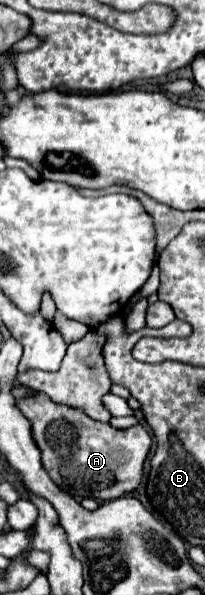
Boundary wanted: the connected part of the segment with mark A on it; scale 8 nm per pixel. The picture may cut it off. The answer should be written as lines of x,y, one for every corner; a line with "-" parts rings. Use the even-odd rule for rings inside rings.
43,392
19,398
17,406
31,422
31,434
41,450
41,462
51,480
73,498
111,500
133,492
143,476
143,464
151,448
151,436
143,426
125,430
91,420
77,408
55,404

